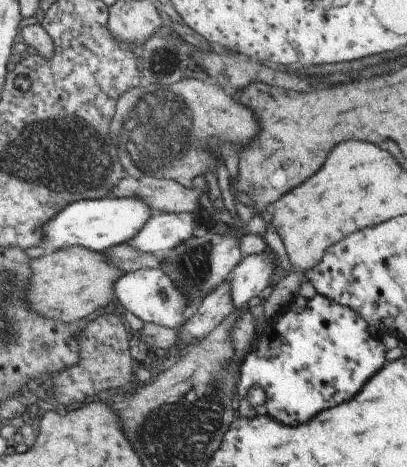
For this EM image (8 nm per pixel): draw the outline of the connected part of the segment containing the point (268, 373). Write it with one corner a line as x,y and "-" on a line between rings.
297,293
290,301
255,336
239,368
237,393
241,399
250,388
260,386
266,392
266,414
276,418
276,422
296,426
312,420
312,414
354,398
384,368
388,350
379,337
370,335
366,320
352,308
321,294
308,299

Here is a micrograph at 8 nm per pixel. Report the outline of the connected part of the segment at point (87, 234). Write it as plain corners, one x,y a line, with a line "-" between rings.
106,197
80,200
62,208
52,220
42,226
42,244
52,246
54,250
80,246
107,253
114,246
128,244
142,230
146,220
155,213
154,208
150,208
140,198

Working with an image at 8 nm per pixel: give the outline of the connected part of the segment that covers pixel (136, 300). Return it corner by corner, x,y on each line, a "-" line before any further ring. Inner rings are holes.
160,267
124,273
124,276
118,278
114,284
114,294
116,294
116,303
120,312
132,312
144,322
156,323
171,329
177,329
182,324
186,324
186,320
194,309
190,302
180,294
180,290
174,286
170,276

